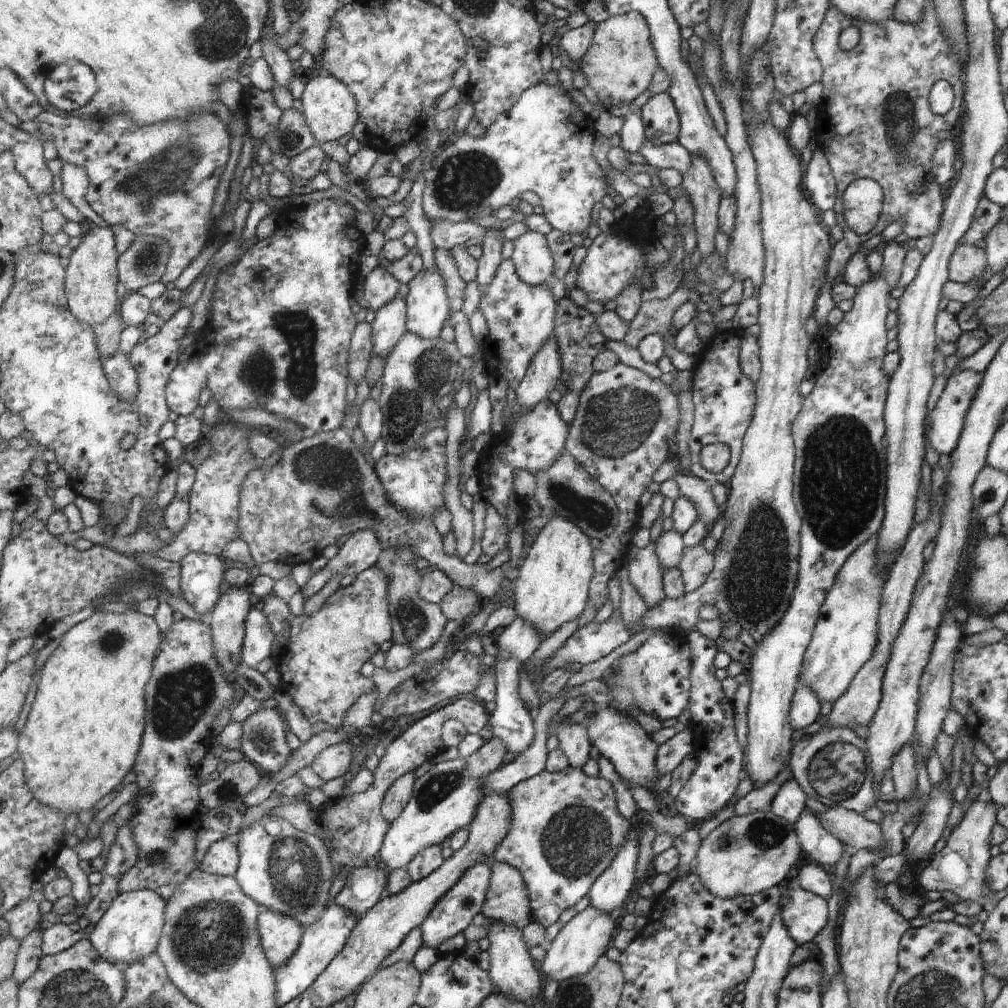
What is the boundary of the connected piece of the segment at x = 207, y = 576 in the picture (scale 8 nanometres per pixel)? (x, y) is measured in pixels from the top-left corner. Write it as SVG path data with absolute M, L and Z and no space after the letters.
M191 552L182 562L181 588L185 599L200 614L212 613L227 586L226 566L219 556Z

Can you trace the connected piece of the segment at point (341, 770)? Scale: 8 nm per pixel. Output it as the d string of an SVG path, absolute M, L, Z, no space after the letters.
M342 742L332 745L327 751L324 751L312 768L324 780L332 782L332 780L348 774L352 760L354 760L354 752L352 752L351 742Z

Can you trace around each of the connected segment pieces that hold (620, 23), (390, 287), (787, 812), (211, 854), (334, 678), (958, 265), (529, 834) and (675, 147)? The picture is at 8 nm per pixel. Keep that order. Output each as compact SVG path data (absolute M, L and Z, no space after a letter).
M632 11L619 18L611 17L598 25L592 48L580 61L581 68L608 110L632 105L652 86L661 66L649 20L640 11Z
M378 265L366 278L363 295L376 313L395 298L402 290L403 281L398 280L386 267Z
M788 779L776 793L771 804L771 811L794 825L806 807L804 802L807 796L808 793L803 791L795 779Z
M222 839L215 842L204 857L202 862L204 870L214 875L236 878L241 865L241 852L237 839Z
M374 566L361 572L352 585L340 587L340 590L337 590L314 615L303 614L294 618L286 651L278 658L277 668L282 673L280 688L292 696L311 724L321 720L335 727L341 726L344 722L342 718L348 708L362 694L368 694L370 690L376 688L370 676L362 676L362 668L374 658L374 654L382 650L386 643L395 638L389 586L389 576Z
M959 243L949 260L948 278L955 283L977 283L987 267L983 245Z
M570 766L559 773L546 769L515 786L509 795L513 804L513 821L509 835L495 852L495 858L522 871L526 884L529 884L535 922L550 928L569 908L586 898L597 880L613 866L619 848L633 831L633 822L620 814L614 784L606 778L588 776L580 767Z
M647 138L642 154L650 164L664 170L676 169L686 176L694 166L693 154L678 143L657 145Z

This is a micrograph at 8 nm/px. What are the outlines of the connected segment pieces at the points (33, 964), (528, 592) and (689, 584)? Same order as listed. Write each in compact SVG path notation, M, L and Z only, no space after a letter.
M40 924L35 932L21 943L15 970L15 977L20 984L26 982L35 973L46 955L43 951L44 932L45 930Z
M554 514L534 540L526 562L520 568L520 576L513 583L518 615L522 615L527 621L536 625L547 637L571 620L580 618L588 608L588 600L591 600L591 584L597 575L595 549L590 538L591 536L573 520Z
M702 543L685 550L679 567L683 572L687 593L693 593L706 582L714 563L714 555Z

